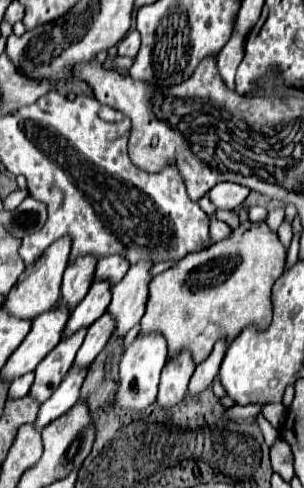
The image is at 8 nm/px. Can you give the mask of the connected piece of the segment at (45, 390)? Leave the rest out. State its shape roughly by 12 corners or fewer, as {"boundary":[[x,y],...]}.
{"boundary":[[85,327],[47,353],[29,395],[47,401],[69,373]]}

